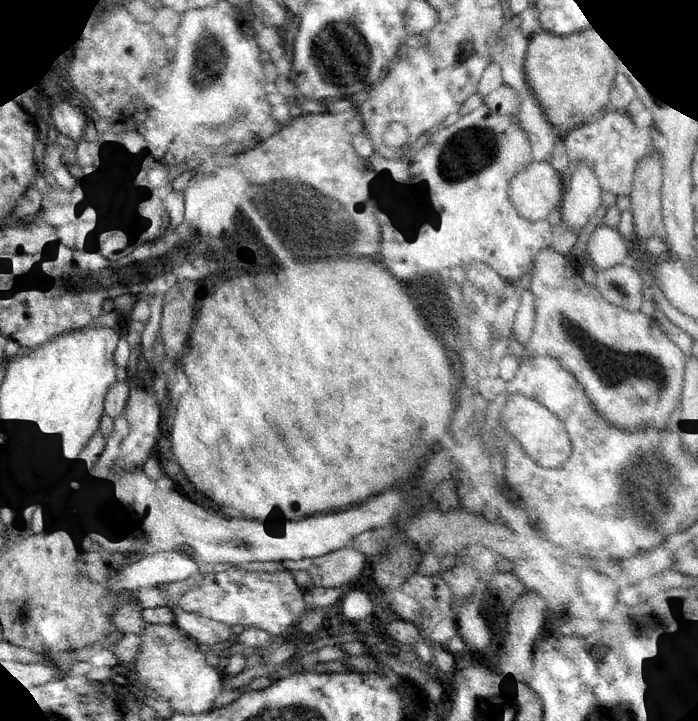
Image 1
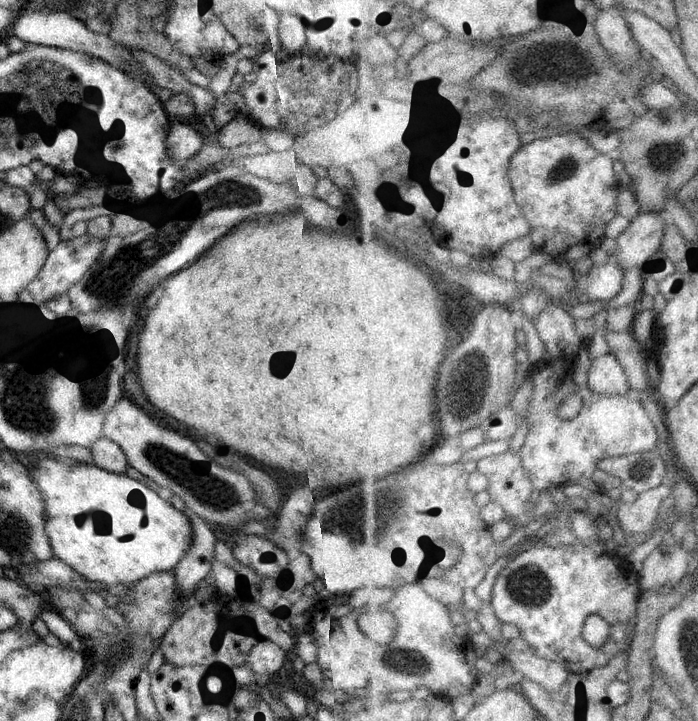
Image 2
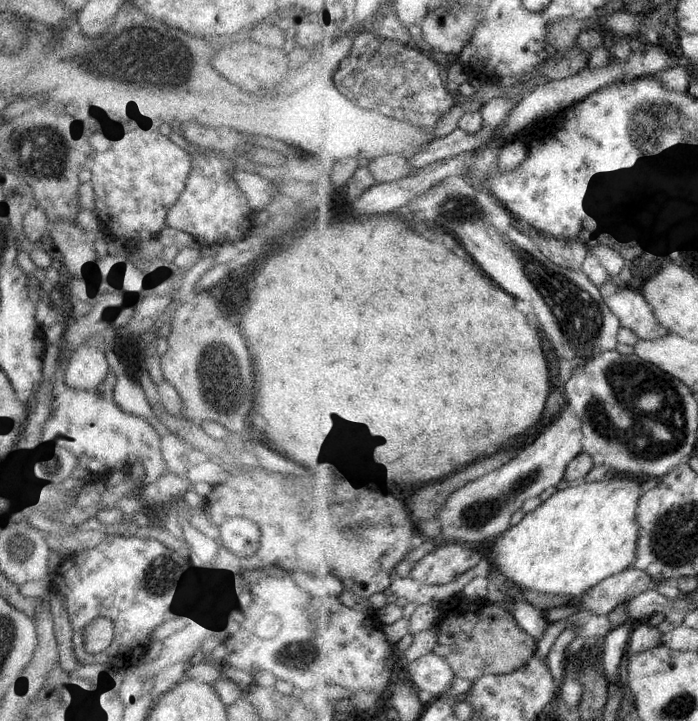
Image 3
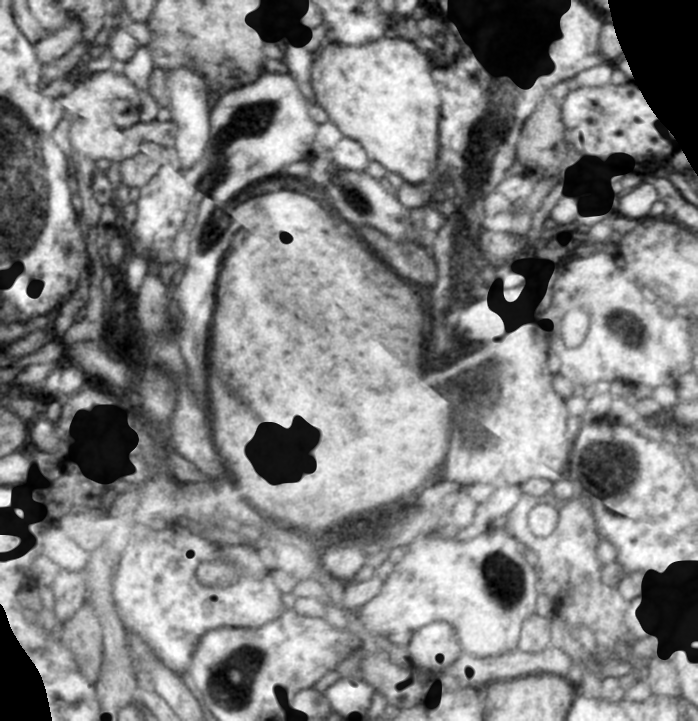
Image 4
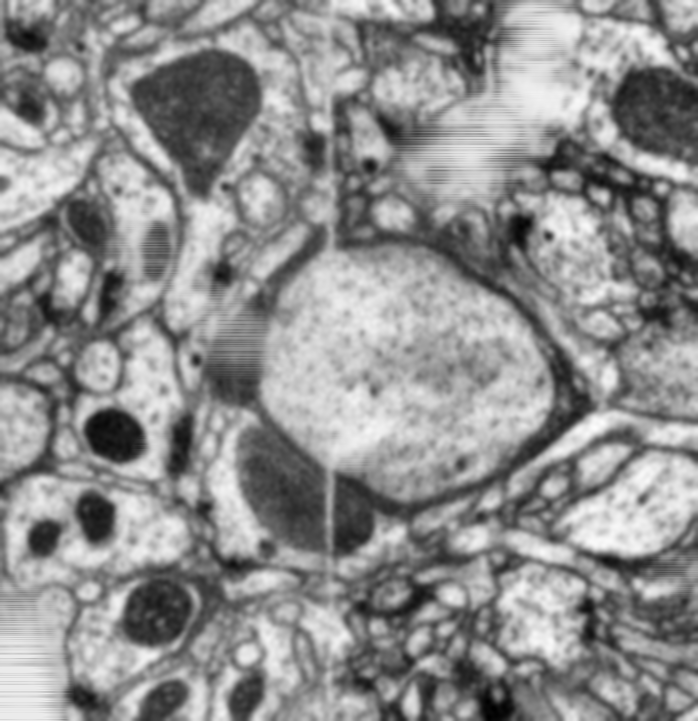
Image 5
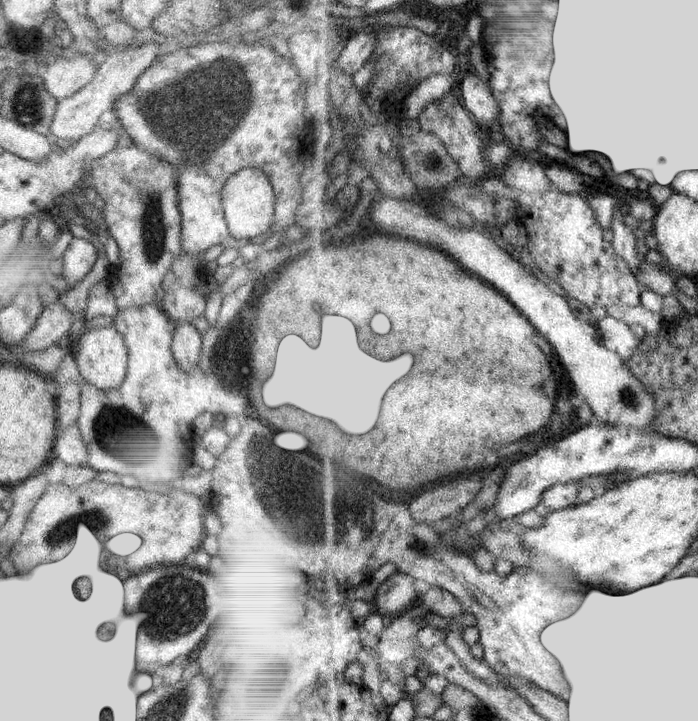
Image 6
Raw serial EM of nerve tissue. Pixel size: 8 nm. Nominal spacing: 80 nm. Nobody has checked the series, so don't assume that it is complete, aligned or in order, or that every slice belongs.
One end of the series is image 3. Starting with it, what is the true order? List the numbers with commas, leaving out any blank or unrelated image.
3, 2, 4, 1, 6, 5

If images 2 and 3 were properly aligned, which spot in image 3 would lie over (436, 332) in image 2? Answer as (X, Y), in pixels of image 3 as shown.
(253, 320)

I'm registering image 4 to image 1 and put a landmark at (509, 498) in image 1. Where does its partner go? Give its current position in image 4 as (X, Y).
(173, 520)

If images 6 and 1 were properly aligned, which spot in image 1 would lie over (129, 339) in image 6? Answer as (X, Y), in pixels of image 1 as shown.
(522, 226)

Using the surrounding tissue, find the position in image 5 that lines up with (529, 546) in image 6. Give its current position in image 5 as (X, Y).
(531, 538)

